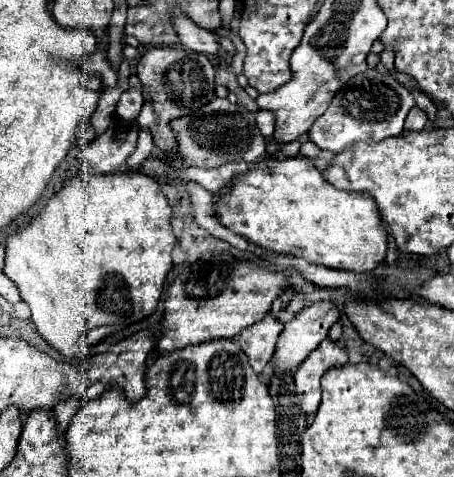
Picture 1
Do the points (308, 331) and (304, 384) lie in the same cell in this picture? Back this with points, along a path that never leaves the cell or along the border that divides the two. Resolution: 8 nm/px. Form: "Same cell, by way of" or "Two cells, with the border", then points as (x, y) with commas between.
Two cells, with the border (293, 372), (298, 369), (303, 360), (317, 346), (320, 346), (320, 343), (325, 338), (328, 338)

